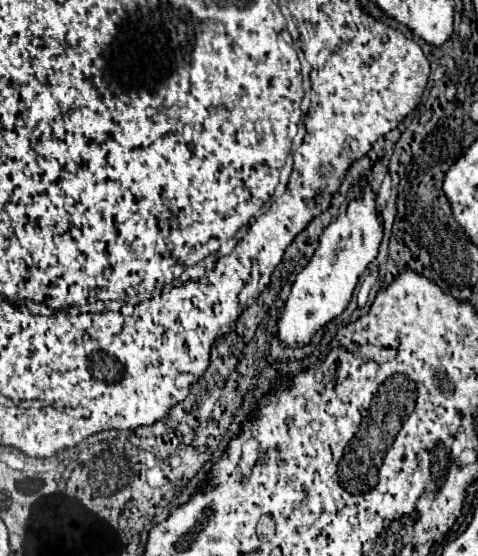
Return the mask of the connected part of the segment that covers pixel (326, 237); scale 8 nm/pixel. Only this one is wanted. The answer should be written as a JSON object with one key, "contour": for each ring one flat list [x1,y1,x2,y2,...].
{"contour":[[364,175,362,179,352,183,352,189,348,191,344,205,340,207,338,217,322,231,316,253,298,273,292,285,278,331,278,337,288,347,306,345,324,323,338,317,346,309,360,273,378,255,382,233,384,223,382,215,376,209,376,193,370,189,368,177]]}

